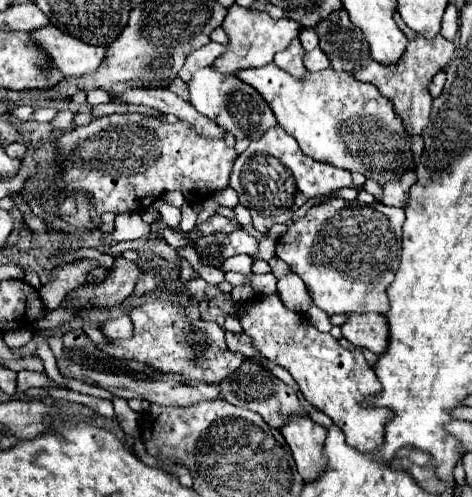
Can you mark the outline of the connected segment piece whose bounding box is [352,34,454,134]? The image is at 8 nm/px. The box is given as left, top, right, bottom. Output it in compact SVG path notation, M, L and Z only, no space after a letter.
M438 34L436 38L416 36L414 40L408 40L408 46L398 62L378 64L376 60L370 60L366 66L352 70L352 76L360 82L374 84L378 92L394 104L394 110L408 134L422 134L424 126L428 124L432 108L432 96L428 94L428 84L434 78L434 74L440 72L450 62L452 54L454 54L454 42L446 40L442 34Z

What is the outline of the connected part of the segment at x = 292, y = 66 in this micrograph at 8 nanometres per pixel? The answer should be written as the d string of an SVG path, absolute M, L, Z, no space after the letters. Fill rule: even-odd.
M294 38L286 50L282 50L274 56L274 64L278 68L282 68L282 70L286 70L286 72L300 78L300 76L306 74L306 68L302 64L302 56L304 56L304 48L302 48L300 40Z

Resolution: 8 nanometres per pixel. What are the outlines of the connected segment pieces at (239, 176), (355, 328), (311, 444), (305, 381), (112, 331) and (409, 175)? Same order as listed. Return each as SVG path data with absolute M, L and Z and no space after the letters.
M278 124L268 128L258 140L252 140L248 150L236 158L230 188L236 190L240 204L250 210L254 228L262 234L266 234L278 222L286 224L292 220L294 212L310 198L328 194L336 188L360 190L360 186L354 186L348 170L308 158L300 150L298 142Z
M348 314L340 330L342 336L354 346L368 348L374 354L384 352L384 340L388 338L388 324L382 314Z
M292 414L286 424L280 426L282 436L286 438L296 468L304 480L310 480L320 472L320 464L324 464L324 438L326 438L326 428L316 424L310 416L304 414Z
M268 294L268 296L254 296L250 302L244 304L246 312L242 312L238 316L244 332L252 338L254 346L272 362L276 362L278 366L286 368L292 378L298 382L300 392L304 394L304 398L318 410L322 410L324 414L328 414L334 424L338 424L346 436L346 442L350 446L354 446L356 450L376 450L376 446L382 444L382 432L384 432L384 424L388 422L388 416L392 416L392 412L388 412L388 408L384 408L382 412L376 408L364 408L362 400L364 396L370 396L372 392L380 390L380 382L376 380L376 374L372 372L372 366L364 360L360 348L356 350L346 350L338 344L336 338L332 338L330 334L324 334L320 330L316 330L308 318L304 314L292 312L288 310L280 300L278 294Z
M108 308L108 318L100 324L100 328L108 338L132 336L132 322L122 308Z
M406 172L402 178L398 180L390 180L382 186L382 196L380 202L386 206L404 206L408 200L408 188L414 180L414 172Z

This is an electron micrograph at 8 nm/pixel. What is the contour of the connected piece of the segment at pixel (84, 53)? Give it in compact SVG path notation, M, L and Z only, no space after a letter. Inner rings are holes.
M52 24L48 28L40 28L40 32L32 32L32 38L48 52L48 56L52 56L54 64L60 68L60 72L66 78L94 74L104 62L104 56L108 50L106 46L86 44L58 30Z

